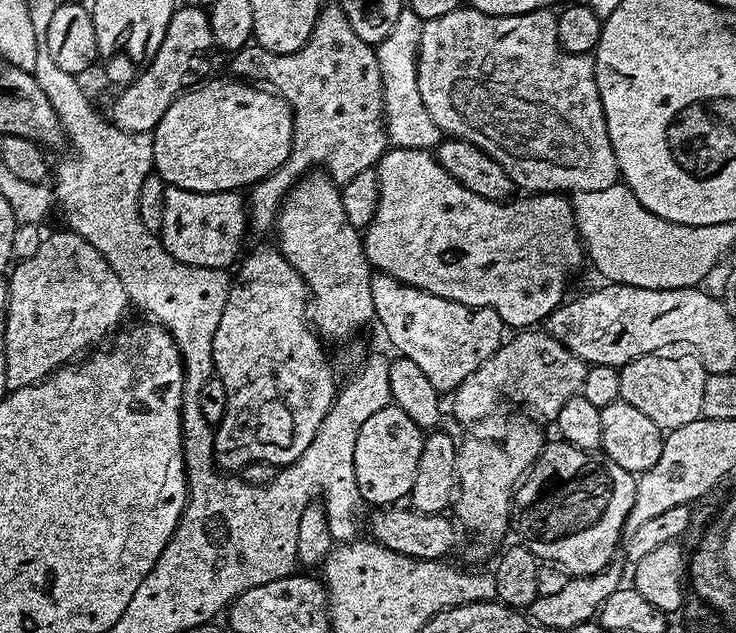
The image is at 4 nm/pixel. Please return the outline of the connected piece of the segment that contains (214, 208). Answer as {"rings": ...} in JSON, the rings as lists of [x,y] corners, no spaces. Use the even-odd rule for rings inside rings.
{"rings":[[[165,187],[164,213],[158,233],[165,250],[174,258],[178,258],[178,262],[186,262],[190,266],[231,269],[241,255],[240,243],[244,240],[244,228],[246,232],[246,200],[240,196],[243,195],[239,191],[191,192],[185,188]]]}

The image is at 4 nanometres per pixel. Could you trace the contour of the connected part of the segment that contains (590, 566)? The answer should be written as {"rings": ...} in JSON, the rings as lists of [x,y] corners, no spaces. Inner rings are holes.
{"rings":[[[545,443],[522,483],[515,489],[510,520],[514,532],[516,528],[517,534],[521,536],[519,539],[522,544],[540,562],[559,564],[572,576],[593,576],[613,563],[615,556],[612,555],[621,547],[625,535],[624,523],[634,506],[637,477],[603,451],[587,452],[573,444],[555,443]]]}

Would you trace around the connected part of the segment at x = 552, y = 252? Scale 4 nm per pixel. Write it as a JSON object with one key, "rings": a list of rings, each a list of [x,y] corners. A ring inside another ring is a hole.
{"rings":[[[389,147],[384,153],[378,167],[375,169],[376,177],[380,180],[380,197],[374,218],[368,223],[366,231],[363,233],[364,253],[369,265],[377,273],[384,273],[400,280],[403,284],[409,284],[415,288],[426,290],[435,296],[441,296],[447,300],[453,300],[459,304],[465,304],[471,308],[493,308],[502,318],[502,322],[512,330],[528,330],[539,322],[547,321],[551,312],[563,304],[566,299],[564,291],[568,288],[568,279],[586,264],[586,249],[583,240],[580,239],[580,232],[576,228],[576,216],[572,212],[572,202],[564,194],[528,194],[525,200],[513,199],[511,202],[501,202],[499,200],[487,200],[474,190],[466,190],[446,170],[437,162],[435,155],[431,151],[422,148],[397,148]]]}

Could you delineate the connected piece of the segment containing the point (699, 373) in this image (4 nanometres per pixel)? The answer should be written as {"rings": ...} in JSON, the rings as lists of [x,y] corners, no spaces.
{"rings":[[[672,354],[640,356],[620,369],[620,399],[646,414],[661,430],[686,426],[686,422],[701,419],[702,389],[708,377],[699,356],[668,355]]]}

